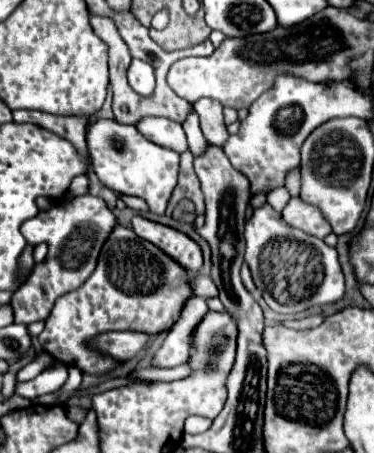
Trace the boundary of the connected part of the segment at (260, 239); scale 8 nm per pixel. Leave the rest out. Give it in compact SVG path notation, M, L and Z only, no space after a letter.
M267 202L261 208L255 208L253 216L245 222L245 240L245 262L251 268L255 286L263 294L269 294L269 300L265 302L271 310L279 314L297 314L311 306L333 304L343 298L345 278L337 250L323 240L285 224L281 214Z

